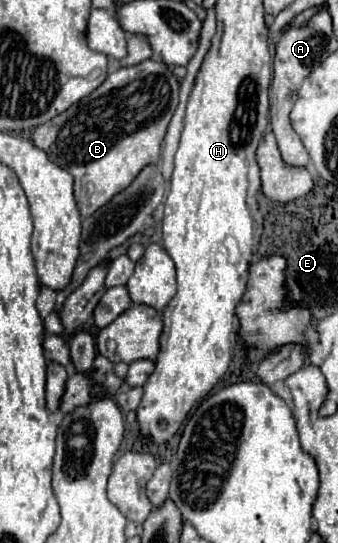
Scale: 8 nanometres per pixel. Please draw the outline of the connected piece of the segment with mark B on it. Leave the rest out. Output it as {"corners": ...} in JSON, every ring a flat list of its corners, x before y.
{"corners":[[143,61,133,67,123,67,113,73,99,85,91,95,51,119,49,131,43,135,43,127,37,127,31,133,33,145,45,149,49,159,55,165,61,165,75,179,75,201,81,211,81,217,91,217,101,205,107,205,121,189,127,189,133,183,133,177,145,169,145,165,157,165,161,155,161,141,167,133,169,121,179,103,179,81,173,77,173,71,163,61]]}

